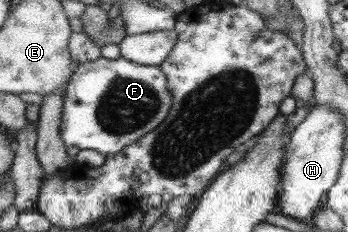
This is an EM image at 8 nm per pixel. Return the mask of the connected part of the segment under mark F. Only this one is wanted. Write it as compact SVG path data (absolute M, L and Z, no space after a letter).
M99 57L73 65L72 75L62 95L62 113L60 113L60 140L64 147L72 145L80 149L92 149L103 156L114 155L152 131L166 117L172 103L172 94L166 88L166 76L158 66L138 65L126 61L124 57L104 59Z

